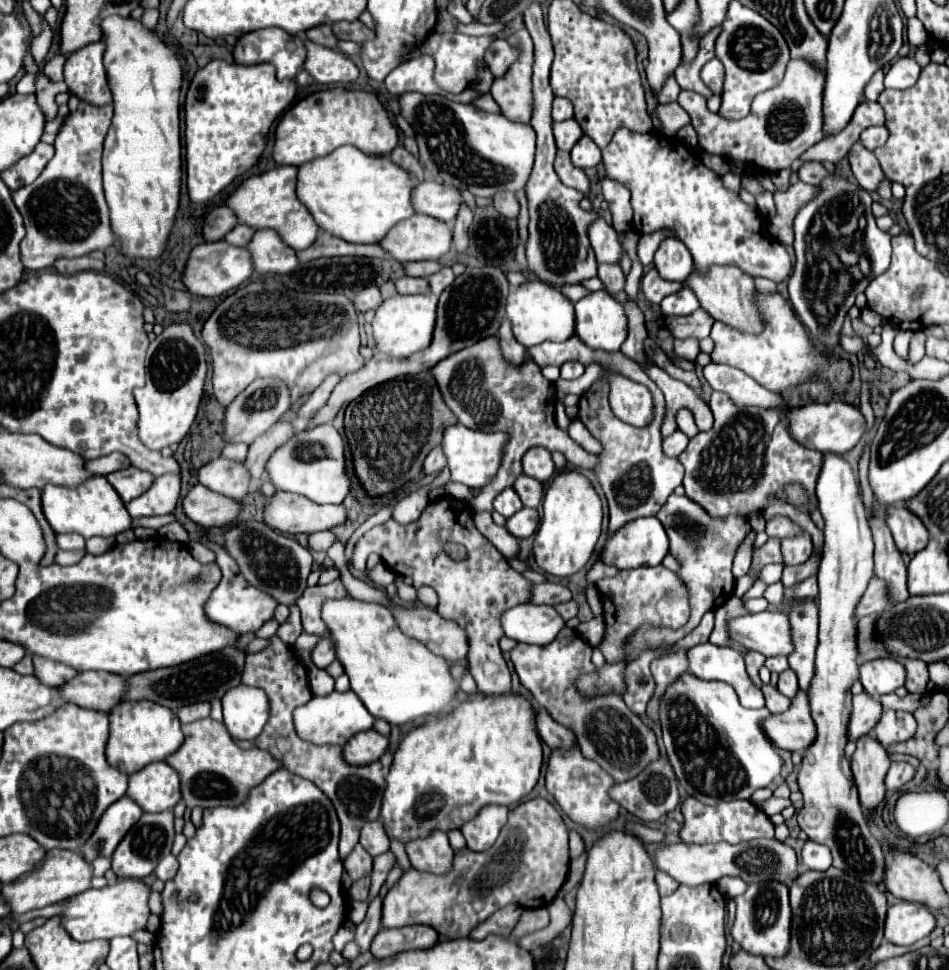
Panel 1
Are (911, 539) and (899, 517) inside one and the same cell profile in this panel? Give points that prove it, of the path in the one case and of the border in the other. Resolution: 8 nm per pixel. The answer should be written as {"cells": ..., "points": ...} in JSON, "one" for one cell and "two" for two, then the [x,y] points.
{"cells":"one","points":[[907,526]]}

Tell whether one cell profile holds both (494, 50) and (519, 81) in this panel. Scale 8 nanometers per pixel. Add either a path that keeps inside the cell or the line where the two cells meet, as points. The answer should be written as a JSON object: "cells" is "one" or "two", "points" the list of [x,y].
{"cells":"two","points":[[495,79],[503,78],[507,71],[510,71],[513,63],[520,59],[520,47],[510,44],[506,37]]}

